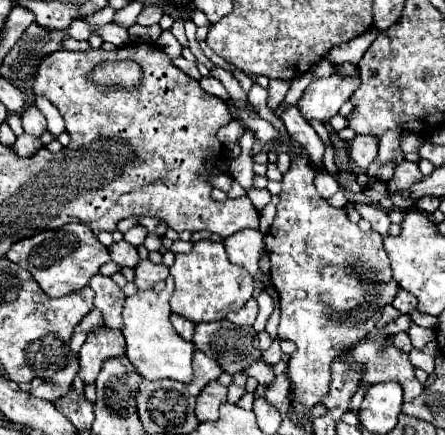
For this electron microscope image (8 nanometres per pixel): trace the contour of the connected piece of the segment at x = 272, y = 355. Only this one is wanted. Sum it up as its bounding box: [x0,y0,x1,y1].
[262,341,282,365]

